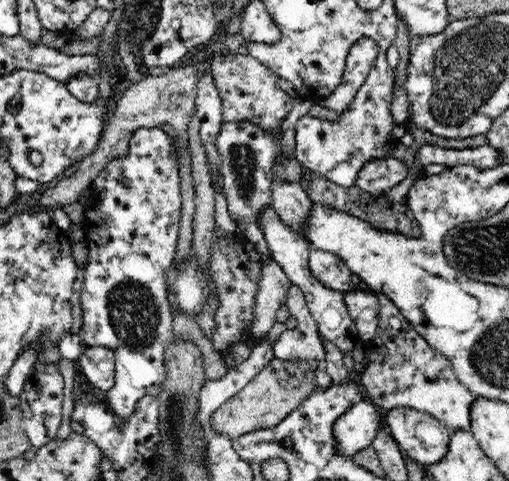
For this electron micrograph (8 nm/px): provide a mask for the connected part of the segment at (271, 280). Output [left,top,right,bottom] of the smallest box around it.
[253,260,291,338]

